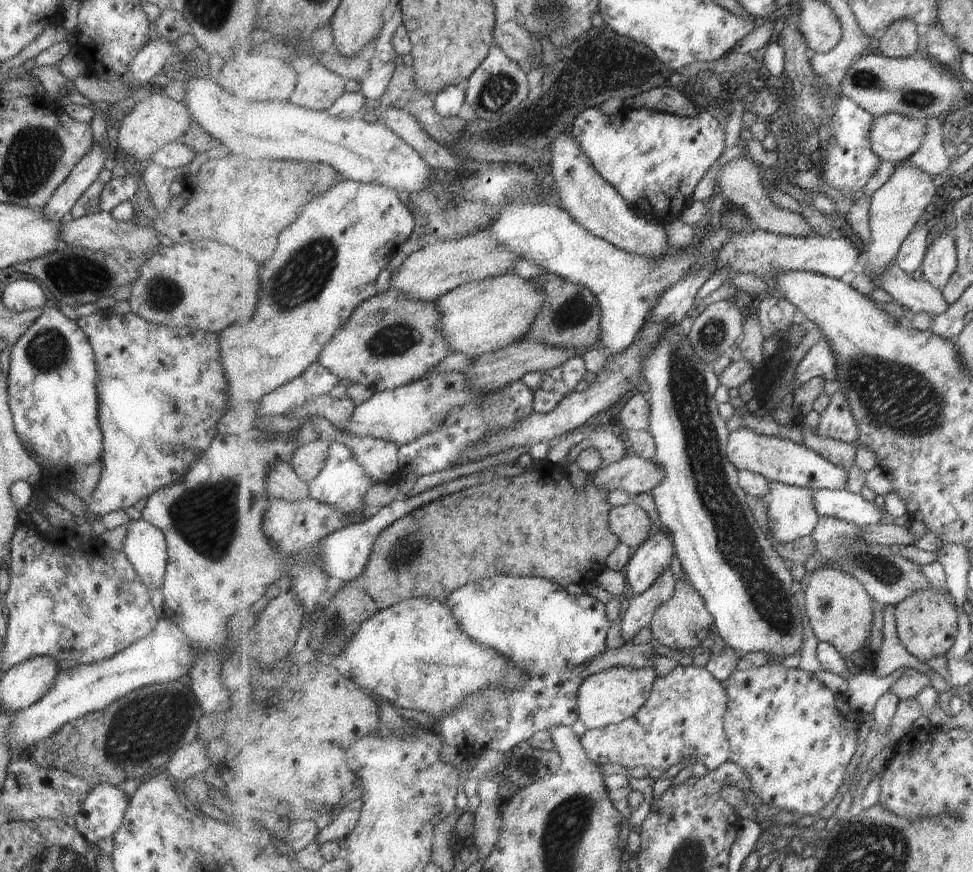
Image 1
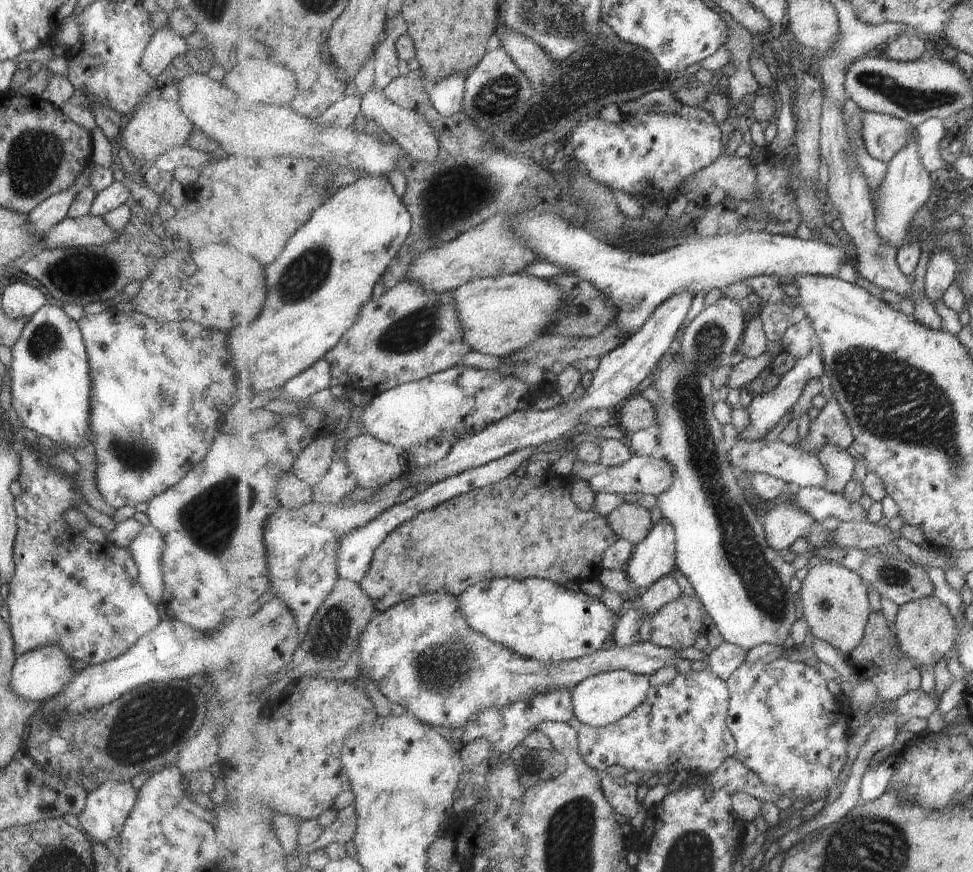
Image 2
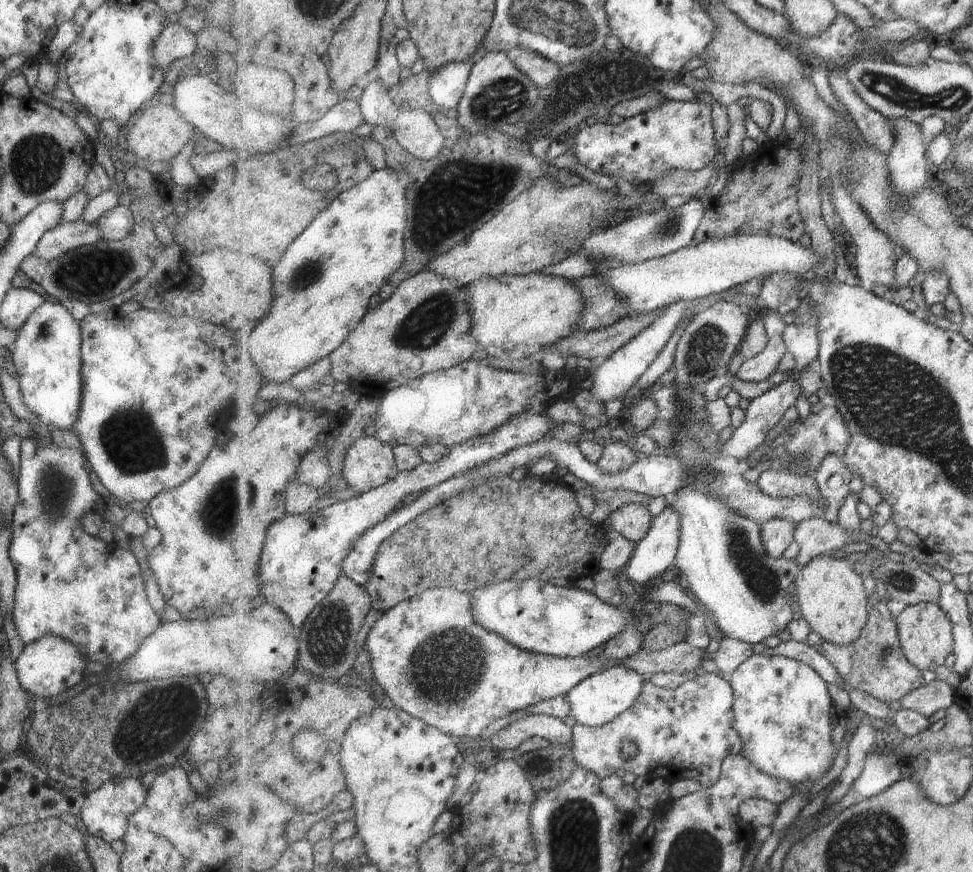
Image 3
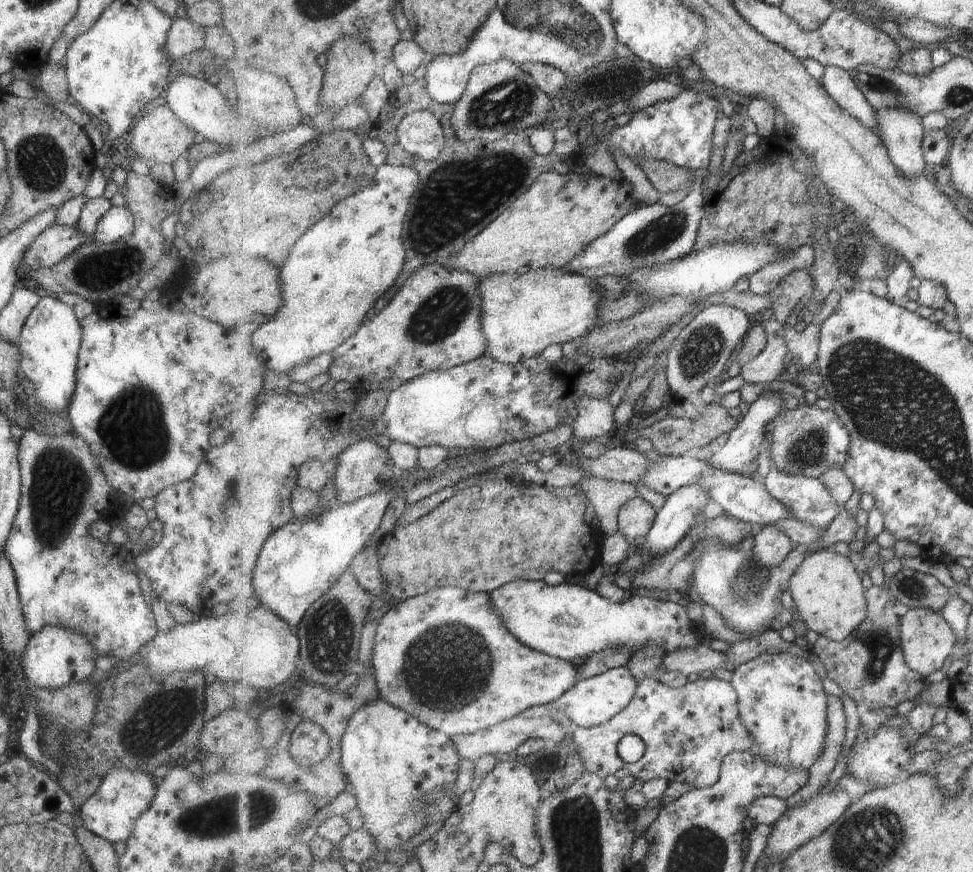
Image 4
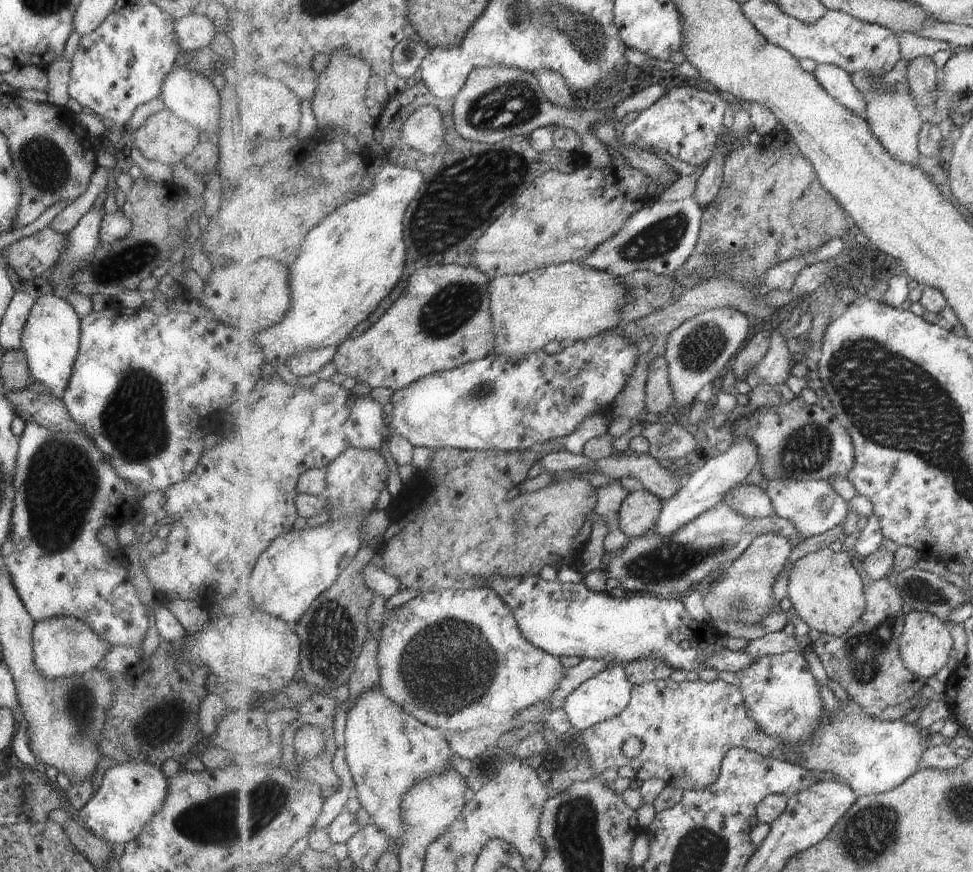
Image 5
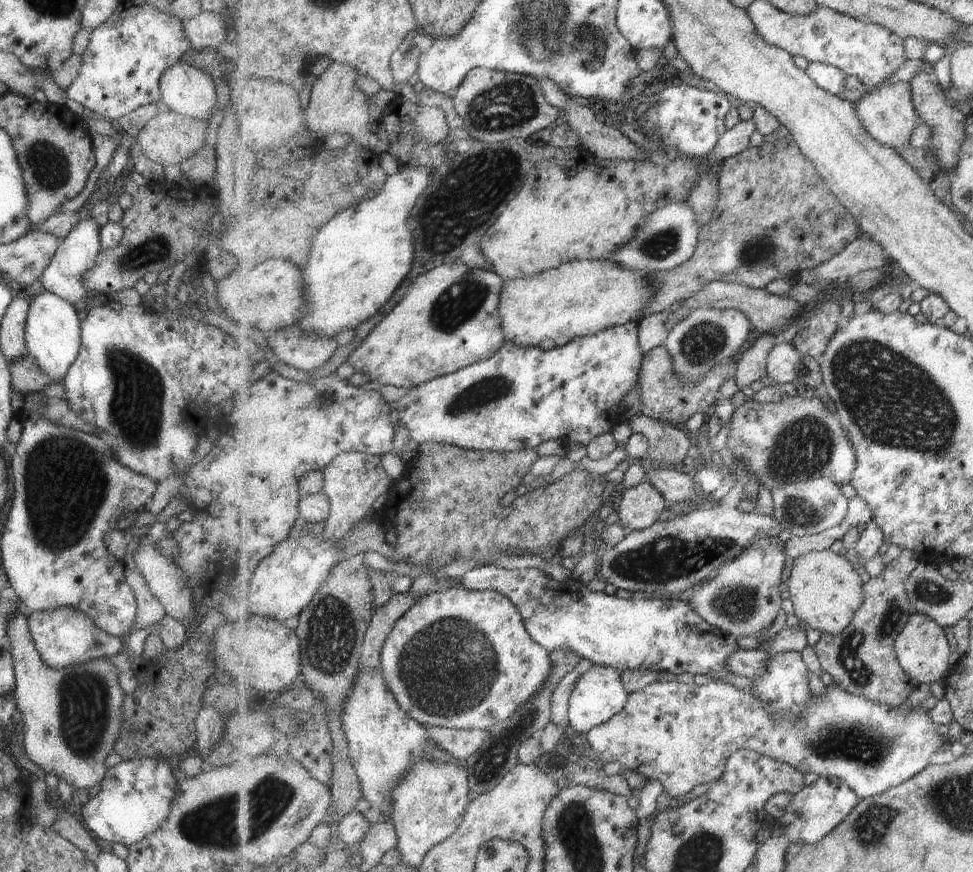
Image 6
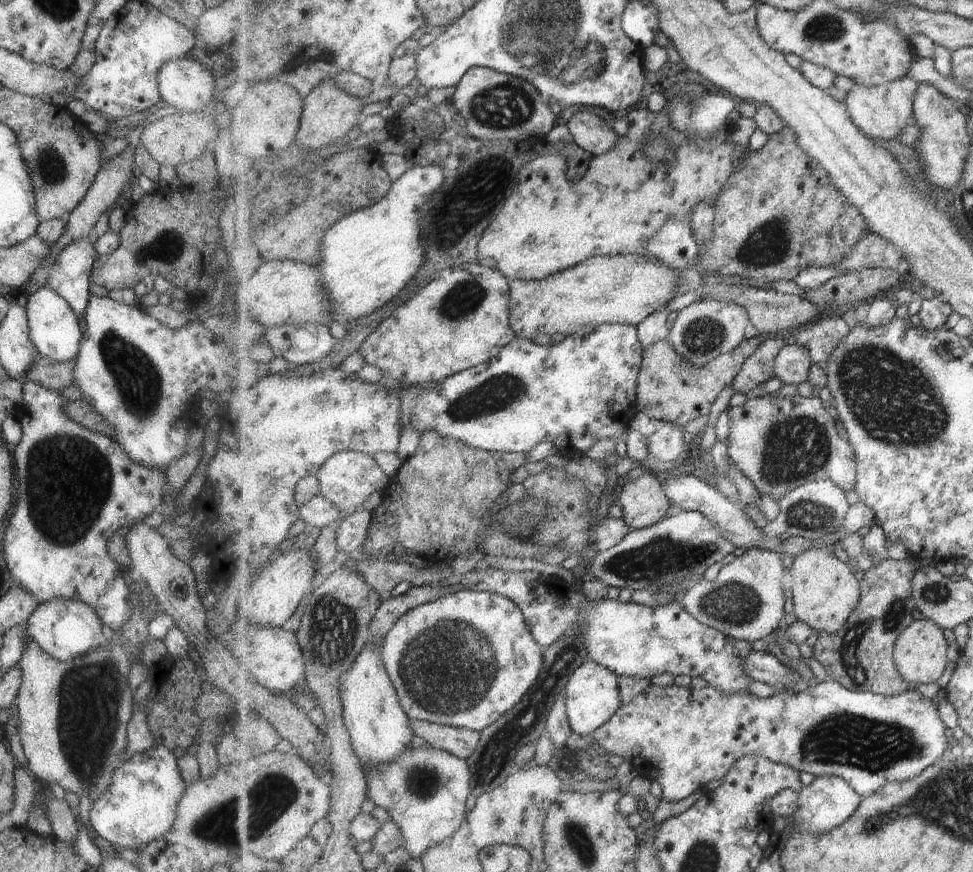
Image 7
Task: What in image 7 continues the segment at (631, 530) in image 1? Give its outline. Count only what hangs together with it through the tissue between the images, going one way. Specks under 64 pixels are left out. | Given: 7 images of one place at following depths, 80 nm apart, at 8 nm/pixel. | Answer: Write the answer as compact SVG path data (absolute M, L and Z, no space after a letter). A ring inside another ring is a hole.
M648 473L623 480L623 490L617 498L617 502L620 504L625 522L634 530L649 528L665 519L672 505L669 497L665 494L665 489L661 486L661 482L657 480L656 476Z

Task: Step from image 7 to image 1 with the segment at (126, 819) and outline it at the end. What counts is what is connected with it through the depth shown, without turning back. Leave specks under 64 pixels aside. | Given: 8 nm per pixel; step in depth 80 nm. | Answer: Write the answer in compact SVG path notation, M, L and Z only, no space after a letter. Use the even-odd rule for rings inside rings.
M103 783L95 785L75 815L75 832L91 843L112 836L119 828L127 802L122 787Z

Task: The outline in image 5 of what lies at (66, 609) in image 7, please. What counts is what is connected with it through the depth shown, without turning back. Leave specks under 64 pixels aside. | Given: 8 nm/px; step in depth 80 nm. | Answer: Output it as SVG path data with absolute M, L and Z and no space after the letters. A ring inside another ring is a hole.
M47 618L34 622L31 634L31 658L39 676L47 680L55 680L61 676L79 676L91 668L95 668L101 658L111 651L109 642L101 640L91 632L91 628L77 618Z

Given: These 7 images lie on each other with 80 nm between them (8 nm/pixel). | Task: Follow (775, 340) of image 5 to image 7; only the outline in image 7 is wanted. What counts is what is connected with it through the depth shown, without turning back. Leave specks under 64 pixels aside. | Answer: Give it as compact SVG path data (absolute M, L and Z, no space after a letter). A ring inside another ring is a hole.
M797 344L787 346L775 360L775 377L783 383L799 386L809 380L811 364L811 356L805 348Z

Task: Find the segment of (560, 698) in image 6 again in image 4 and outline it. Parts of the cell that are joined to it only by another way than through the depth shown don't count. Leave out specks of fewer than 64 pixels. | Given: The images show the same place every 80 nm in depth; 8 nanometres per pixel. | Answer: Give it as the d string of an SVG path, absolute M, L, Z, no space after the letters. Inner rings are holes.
M607 648L607 650L597 652L597 655L588 658L585 663L579 667L577 683L581 680L604 674L616 667L629 666L633 655L633 650L624 648Z

